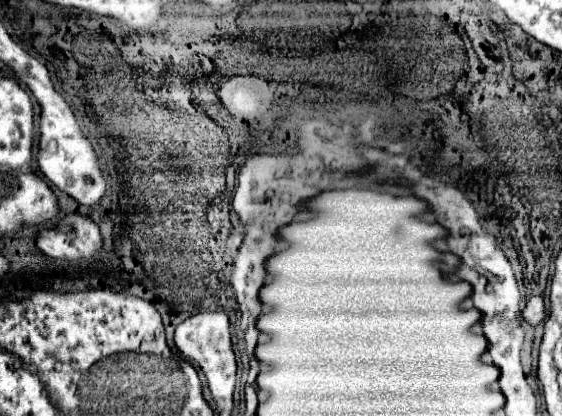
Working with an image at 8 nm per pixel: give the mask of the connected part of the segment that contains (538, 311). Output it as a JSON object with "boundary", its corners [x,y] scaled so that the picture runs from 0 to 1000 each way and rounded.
{"boundary":[[[947,712],[936,731],[936,740],[929,745],[929,769],[943,784],[954,784],[968,769],[968,716],[964,712]]]}

